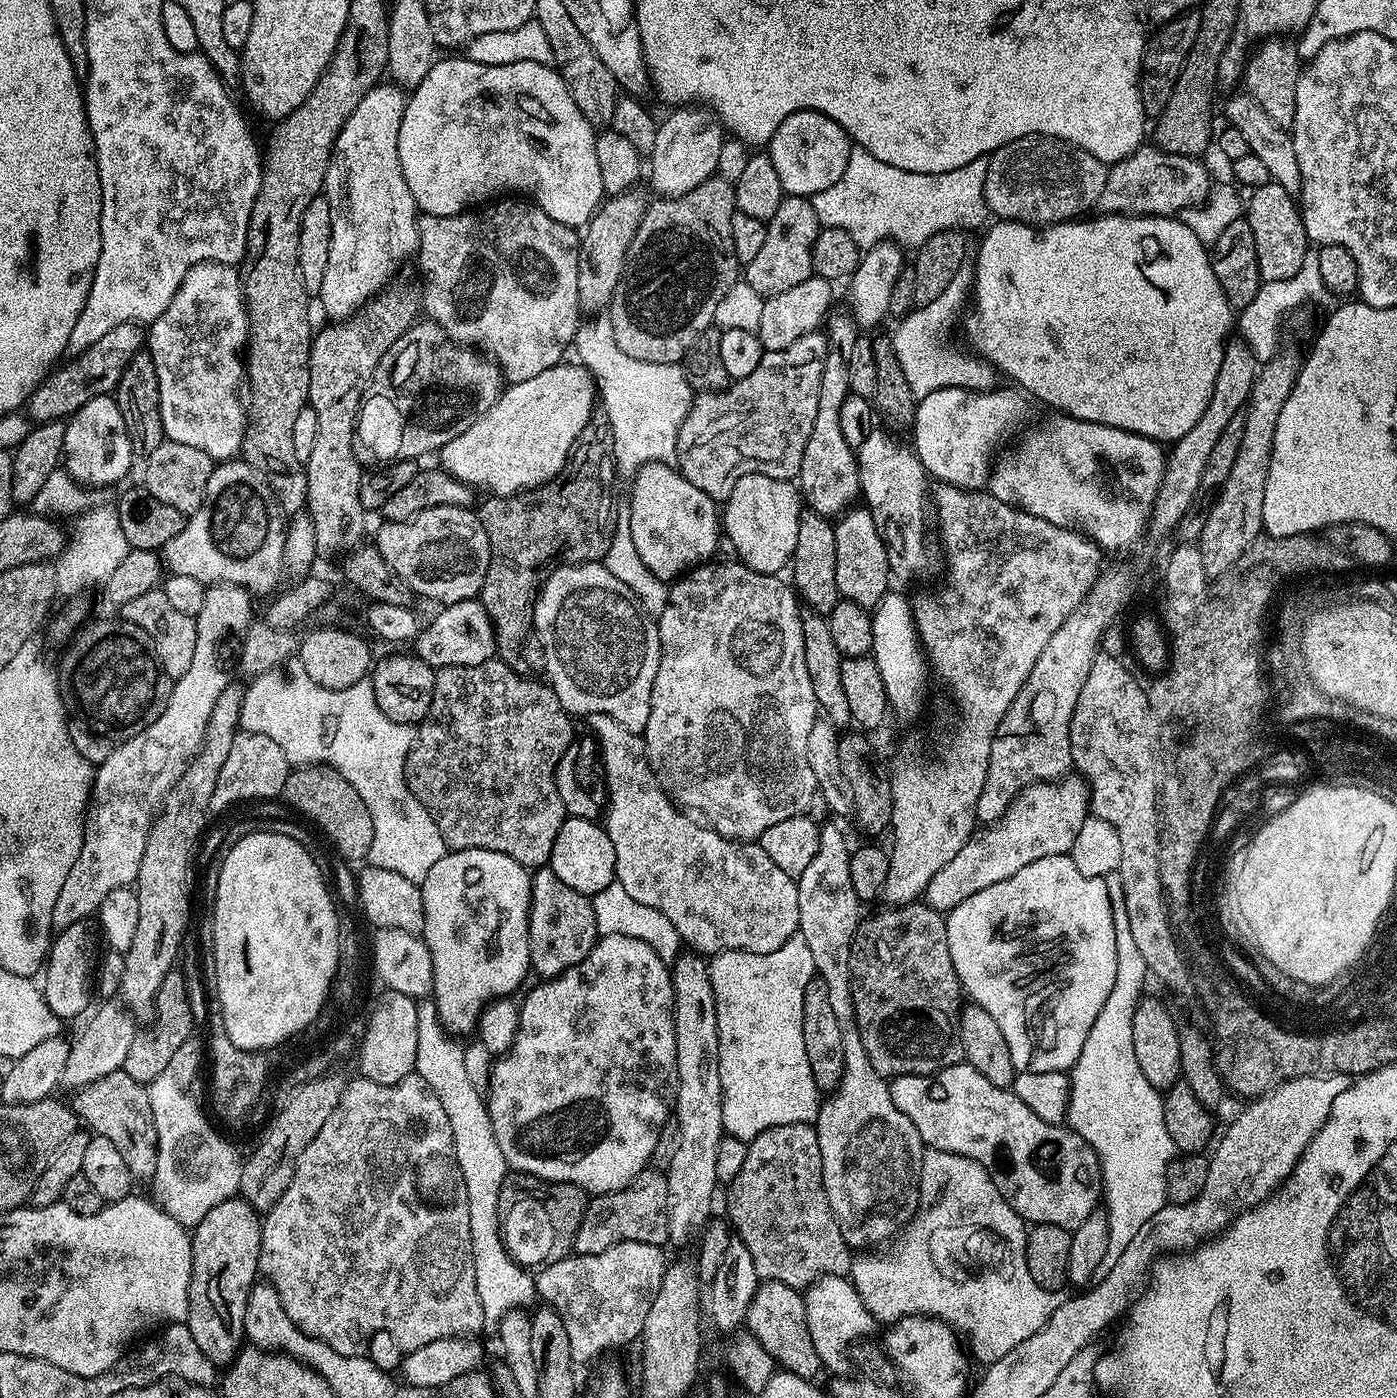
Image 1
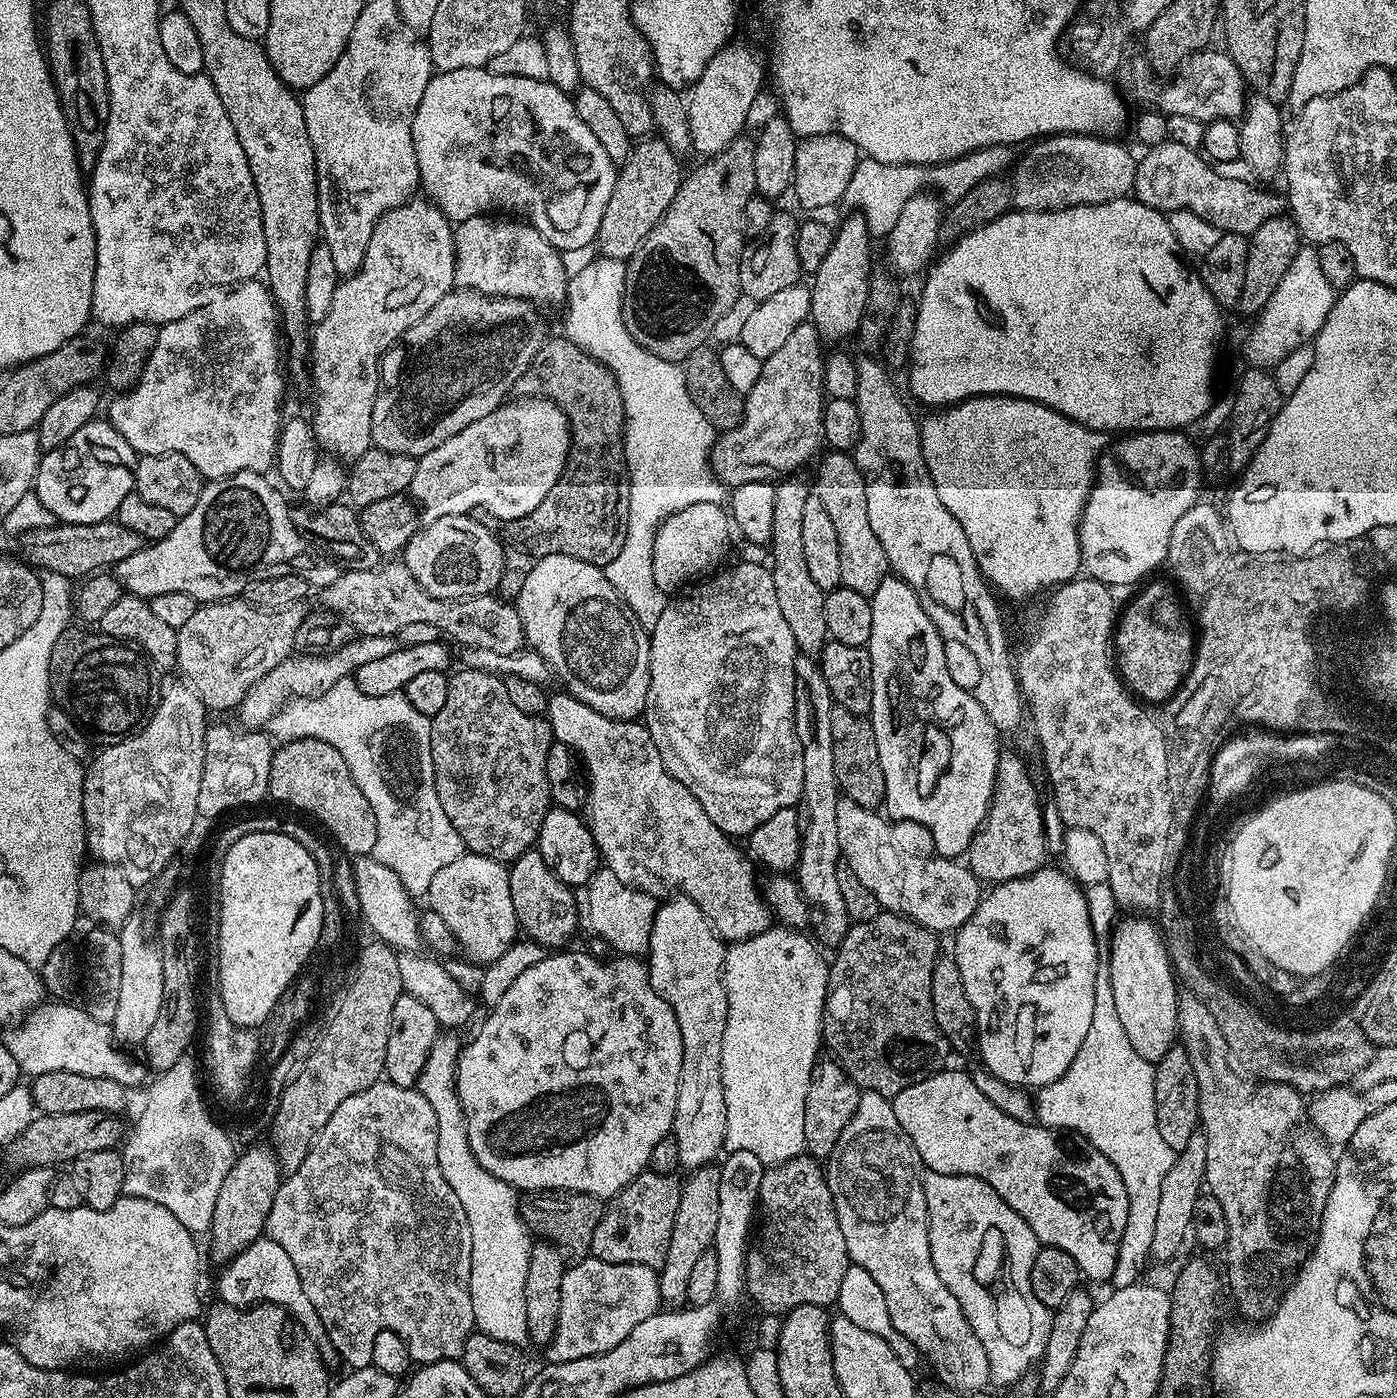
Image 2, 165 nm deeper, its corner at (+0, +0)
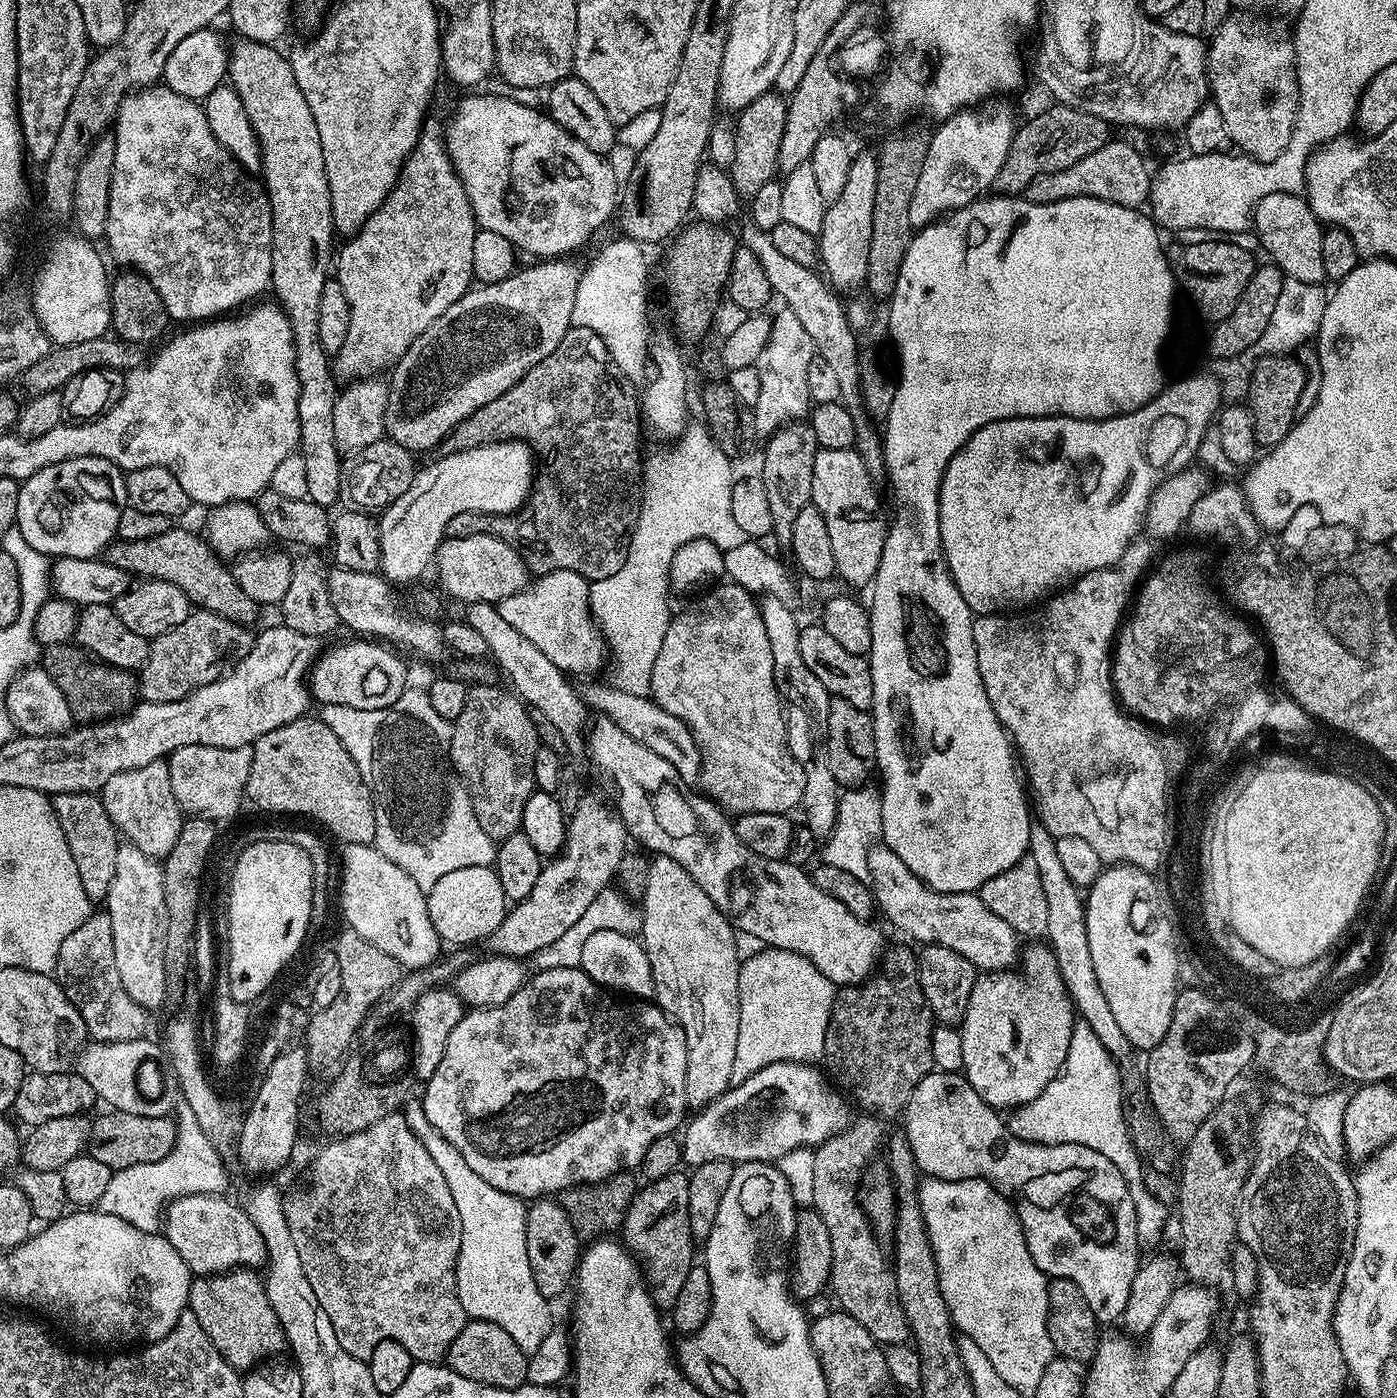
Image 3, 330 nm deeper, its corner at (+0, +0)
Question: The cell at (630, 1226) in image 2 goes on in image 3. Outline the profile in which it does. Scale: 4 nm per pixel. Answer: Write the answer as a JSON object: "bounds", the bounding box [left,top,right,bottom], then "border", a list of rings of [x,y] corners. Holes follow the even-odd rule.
{"bounds":[622,1170,694,1310],"border":[[[677,1170],[666,1178],[645,1183],[624,1215],[622,1243],[636,1257],[652,1294],[652,1303],[661,1310],[670,1310],[686,1282],[694,1263],[690,1230],[690,1186],[688,1176]]]}

